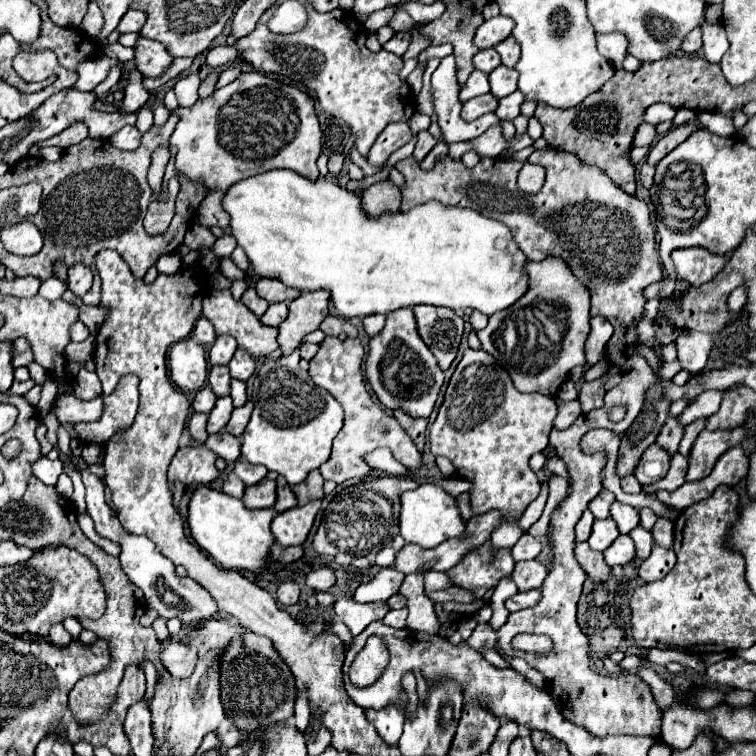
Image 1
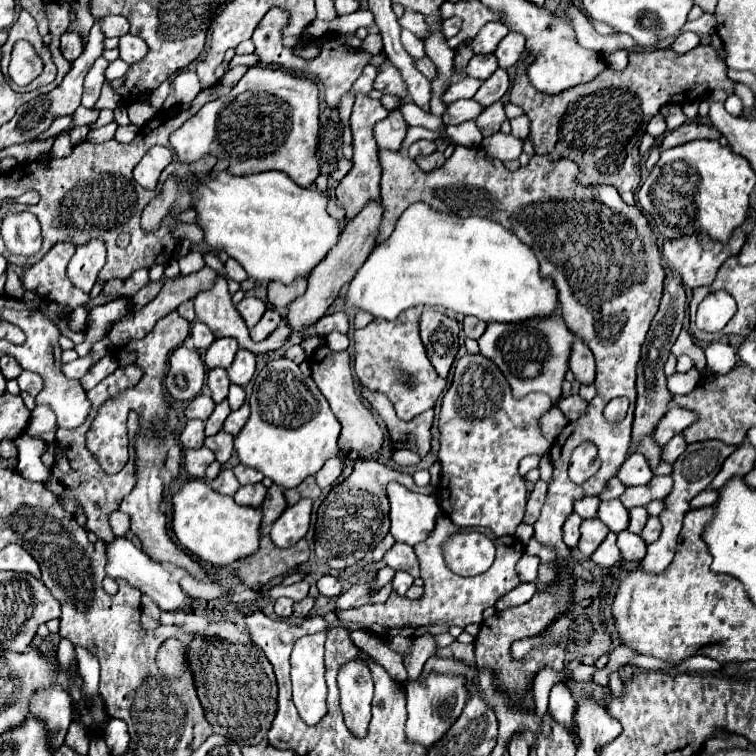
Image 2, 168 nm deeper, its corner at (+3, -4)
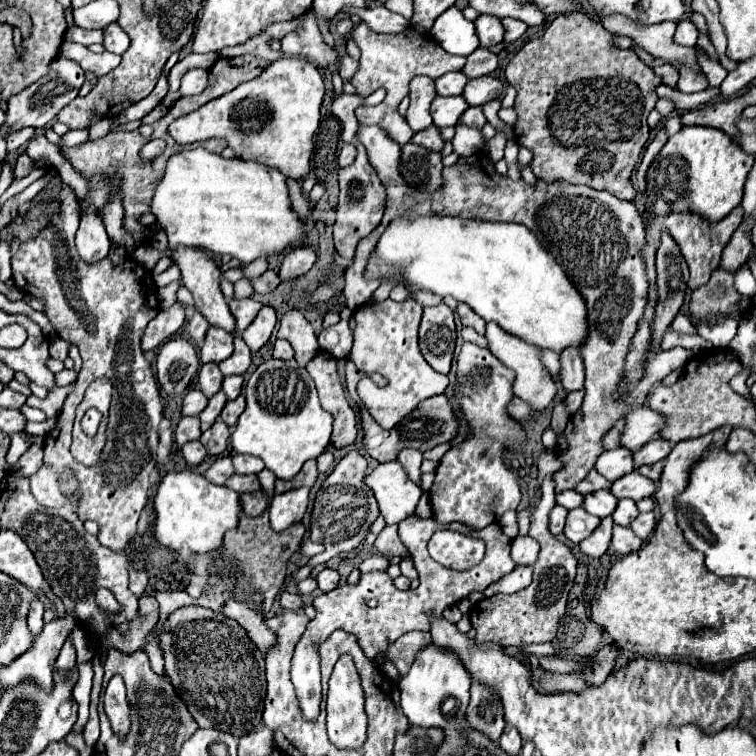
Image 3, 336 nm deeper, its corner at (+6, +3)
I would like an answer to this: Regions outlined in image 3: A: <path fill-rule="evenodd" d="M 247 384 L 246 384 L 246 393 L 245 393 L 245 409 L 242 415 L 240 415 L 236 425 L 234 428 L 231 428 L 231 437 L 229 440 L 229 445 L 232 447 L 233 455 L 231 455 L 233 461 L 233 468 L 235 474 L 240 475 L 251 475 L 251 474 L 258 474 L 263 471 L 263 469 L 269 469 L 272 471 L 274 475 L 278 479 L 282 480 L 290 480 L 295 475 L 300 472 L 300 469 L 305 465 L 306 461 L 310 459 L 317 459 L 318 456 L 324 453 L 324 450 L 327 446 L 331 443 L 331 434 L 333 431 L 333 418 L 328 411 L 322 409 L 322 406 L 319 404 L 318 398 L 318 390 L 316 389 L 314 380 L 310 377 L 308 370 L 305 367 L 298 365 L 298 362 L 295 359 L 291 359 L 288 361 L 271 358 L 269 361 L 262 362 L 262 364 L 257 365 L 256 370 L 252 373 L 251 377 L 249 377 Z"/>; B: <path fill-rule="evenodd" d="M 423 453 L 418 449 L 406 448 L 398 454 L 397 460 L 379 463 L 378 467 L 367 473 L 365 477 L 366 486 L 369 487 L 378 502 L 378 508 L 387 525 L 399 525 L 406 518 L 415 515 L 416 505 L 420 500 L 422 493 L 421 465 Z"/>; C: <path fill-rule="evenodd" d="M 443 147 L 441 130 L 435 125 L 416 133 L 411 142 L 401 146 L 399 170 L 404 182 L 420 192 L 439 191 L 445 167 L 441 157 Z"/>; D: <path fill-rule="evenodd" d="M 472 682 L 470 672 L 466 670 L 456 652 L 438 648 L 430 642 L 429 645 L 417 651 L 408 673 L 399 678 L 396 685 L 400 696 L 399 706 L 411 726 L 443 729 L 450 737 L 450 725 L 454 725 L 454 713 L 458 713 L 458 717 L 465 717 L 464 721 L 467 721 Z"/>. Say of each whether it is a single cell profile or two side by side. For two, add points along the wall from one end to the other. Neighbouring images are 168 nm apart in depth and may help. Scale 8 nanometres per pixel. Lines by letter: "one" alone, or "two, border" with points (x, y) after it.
A: two, border (233, 452), (246, 453), (258, 457), (265, 467)
B: two, border (397, 459), (409, 478), (419, 486)
C: two, border (411, 142), (426, 148), (440, 153)
D: one

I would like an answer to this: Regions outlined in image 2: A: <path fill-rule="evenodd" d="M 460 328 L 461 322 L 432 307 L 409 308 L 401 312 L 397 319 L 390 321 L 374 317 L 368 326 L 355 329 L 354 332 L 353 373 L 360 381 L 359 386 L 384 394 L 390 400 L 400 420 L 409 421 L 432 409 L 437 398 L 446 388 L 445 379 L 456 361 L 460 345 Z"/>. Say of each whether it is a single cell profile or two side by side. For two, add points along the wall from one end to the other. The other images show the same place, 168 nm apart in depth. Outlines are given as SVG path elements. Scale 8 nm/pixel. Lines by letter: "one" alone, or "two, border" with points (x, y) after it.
A: two, border (424, 307), (418, 322), (419, 337), (428, 360), (434, 370), (444, 379)

